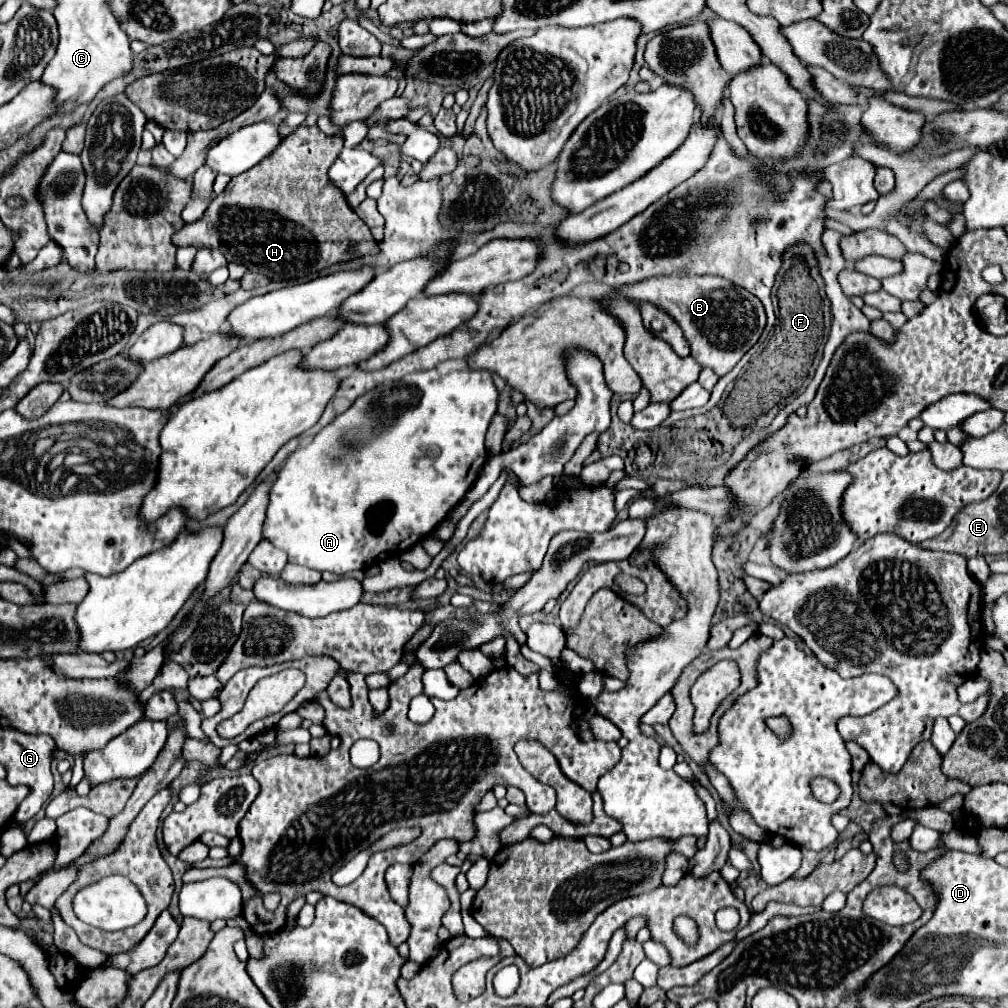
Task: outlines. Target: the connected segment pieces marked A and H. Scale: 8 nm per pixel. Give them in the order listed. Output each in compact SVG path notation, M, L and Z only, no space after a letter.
M436 369L418 371L418 373L404 375L402 383L400 381L384 383L384 385L360 395L350 405L348 411L344 411L332 423L328 423L322 431L318 431L308 445L298 447L294 453L290 453L284 459L282 467L278 469L278 479L274 481L272 491L270 491L268 511L266 511L266 519L264 519L264 527L262 527L264 539L268 539L274 547L286 551L288 563L312 567L316 571L330 571L336 575L344 575L344 573L356 571L356 569L368 569L372 563L376 565L378 561L382 563L386 559L400 557L406 549L416 545L420 539L428 537L436 529L436 525L440 525L446 519L450 509L462 501L466 491L478 479L478 473L480 473L484 461L488 459L488 451L484 447L484 435L486 435L490 419L496 413L496 407L498 407L498 391L496 391L492 375L488 371L454 371L448 375L438 375Z
M302 127L302 129L296 129L294 133L290 133L288 137L284 137L284 143L280 143L280 147L278 147L272 155L268 155L268 159L264 159L264 163L248 169L248 171L242 173L242 175L232 177L230 183L228 183L228 187L224 189L224 193L220 193L220 195L208 205L206 213L204 213L198 221L184 225L176 235L172 235L172 243L176 243L176 247L188 247L188 245L190 245L190 247L196 247L196 249L212 247L212 249L222 251L222 253L228 257L228 261L244 263L244 265L248 267L248 271L262 273L262 275L266 275L266 277L270 277L270 279L282 277L282 279L286 279L286 281L288 281L288 279L298 279L298 277L312 275L312 273L322 271L322 269L326 269L326 267L330 267L330 265L336 265L336 263L360 259L360 257L364 257L364 255L376 255L378 243L372 239L368 225L354 213L352 207L348 207L348 201L346 201L346 197L342 195L342 191L336 189L336 187L328 181L328 177L326 177L328 167L334 163L334 159L336 159L338 153L342 151L342 147L344 147L344 141L342 141L340 135L326 135L326 133L322 133L318 127Z

